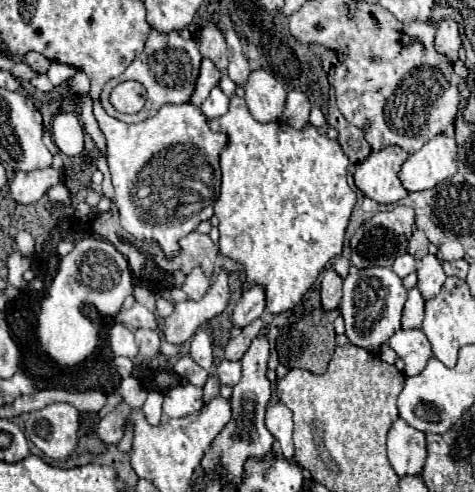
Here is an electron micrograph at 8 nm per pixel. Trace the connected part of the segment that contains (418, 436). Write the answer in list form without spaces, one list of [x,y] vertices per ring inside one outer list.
[[[395,420],[387,436],[387,454],[393,470],[399,476],[419,474],[425,464],[427,448],[425,434],[417,428],[405,424],[405,420]]]

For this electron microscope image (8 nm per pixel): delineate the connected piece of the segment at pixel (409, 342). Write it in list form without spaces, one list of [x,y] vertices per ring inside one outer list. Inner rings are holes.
[[[413,328],[413,330],[397,330],[389,346],[397,352],[397,356],[405,362],[405,376],[417,376],[423,372],[427,360],[433,356],[433,350],[429,348],[429,340],[423,334],[423,330]]]

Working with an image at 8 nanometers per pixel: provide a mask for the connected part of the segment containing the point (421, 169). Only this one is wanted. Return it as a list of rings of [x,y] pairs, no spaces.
[[[437,134],[401,166],[399,180],[409,192],[429,190],[457,174],[457,144],[445,134]]]

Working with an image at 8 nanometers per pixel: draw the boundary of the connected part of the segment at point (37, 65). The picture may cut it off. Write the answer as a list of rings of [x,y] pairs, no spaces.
[[[29,52],[29,54],[25,56],[25,62],[27,62],[35,72],[47,72],[49,66],[51,66],[51,62],[49,62],[45,56],[37,54],[37,52]]]

